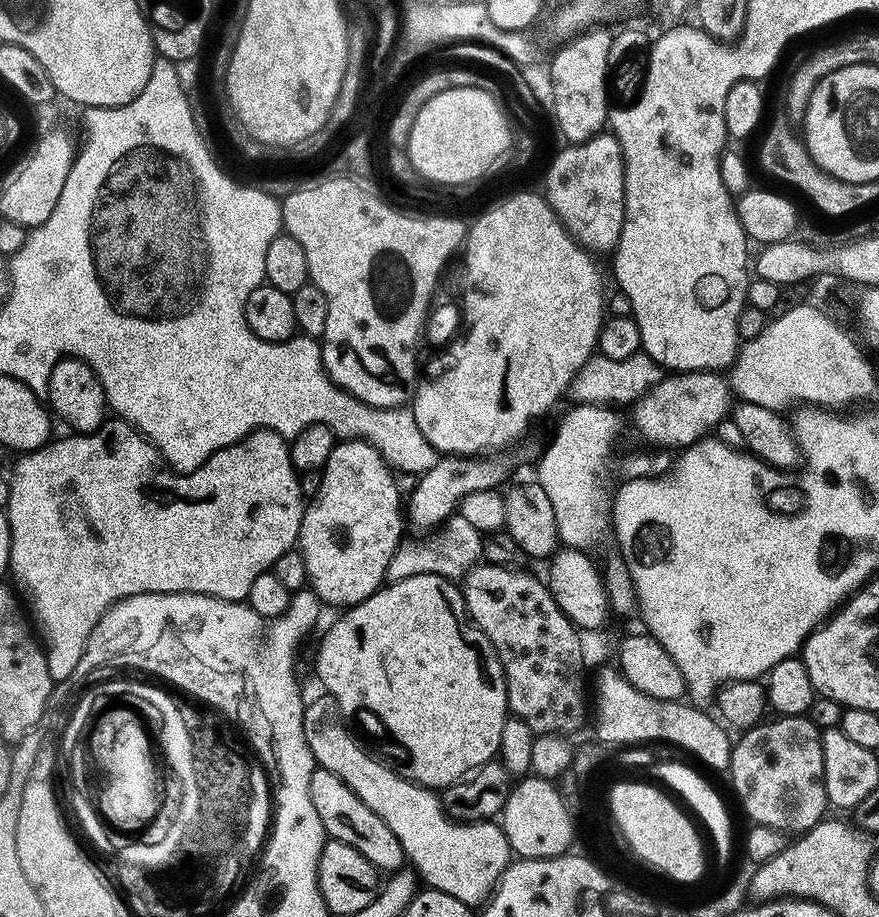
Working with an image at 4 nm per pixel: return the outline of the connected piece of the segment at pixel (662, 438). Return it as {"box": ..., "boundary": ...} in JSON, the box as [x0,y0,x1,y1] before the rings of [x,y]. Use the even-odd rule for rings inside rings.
{"box":[632,371,734,450],"boundary":[[[700,371],[670,374],[660,380],[632,406],[632,420],[641,438],[656,446],[683,450],[709,437],[734,404],[731,383],[722,377],[721,373]]]}

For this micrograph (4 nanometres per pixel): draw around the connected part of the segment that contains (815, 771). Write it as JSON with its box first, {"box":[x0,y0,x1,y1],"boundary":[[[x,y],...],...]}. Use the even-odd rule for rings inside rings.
{"box":[730,715,826,834],"boundary":[[[807,715],[770,720],[747,729],[741,735],[744,737],[735,741],[730,765],[732,784],[752,824],[765,824],[785,834],[803,834],[826,816],[822,732]]]}

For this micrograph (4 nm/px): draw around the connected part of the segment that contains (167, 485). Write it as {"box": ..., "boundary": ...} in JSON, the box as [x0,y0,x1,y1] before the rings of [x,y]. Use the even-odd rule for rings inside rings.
{"box":[6,418,306,681],"boundary":[[[108,418],[97,432],[67,435],[61,440],[53,439],[38,450],[25,452],[17,459],[20,461],[17,462],[16,469],[11,469],[10,472],[12,489],[6,505],[10,530],[10,558],[8,559],[10,576],[16,579],[15,587],[19,595],[28,596],[29,602],[32,603],[32,612],[36,615],[35,627],[38,629],[44,657],[53,681],[72,680],[74,670],[78,670],[78,662],[86,650],[86,642],[94,626],[98,626],[102,614],[106,614],[106,610],[113,608],[118,601],[130,598],[134,594],[151,592],[197,592],[219,600],[244,602],[250,594],[250,586],[254,586],[254,578],[258,578],[258,574],[269,571],[282,554],[297,547],[300,527],[304,521],[306,497],[300,489],[298,471],[291,462],[289,441],[271,428],[261,428],[251,432],[237,444],[231,444],[228,448],[219,448],[201,468],[182,473],[169,468],[164,463],[164,457],[156,449],[156,445],[147,440],[127,420]]]}

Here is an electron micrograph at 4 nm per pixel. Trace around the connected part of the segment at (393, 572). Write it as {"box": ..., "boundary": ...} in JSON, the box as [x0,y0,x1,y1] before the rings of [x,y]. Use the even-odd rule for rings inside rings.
{"box":[388,514,485,582],"boundary":[[[459,514],[449,516],[443,526],[420,539],[424,540],[405,539],[397,548],[388,567],[389,581],[410,578],[414,574],[434,574],[445,576],[453,582],[460,582],[471,568],[481,563],[483,556],[480,555],[484,552],[485,537],[478,530],[474,530],[474,526],[470,526],[470,522],[466,522],[466,518]]]}

